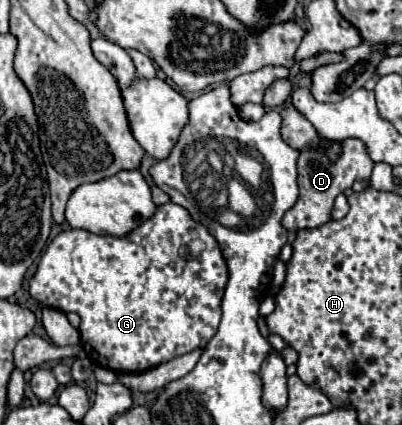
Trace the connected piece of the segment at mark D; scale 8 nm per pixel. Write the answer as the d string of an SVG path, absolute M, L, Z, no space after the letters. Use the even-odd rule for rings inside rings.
M319 136L317 148L305 148L299 152L297 158L297 182L299 182L299 198L291 210L283 216L283 226L289 230L297 228L317 228L331 220L331 208L333 200L343 192L345 186L351 186L357 180L367 180L371 176L375 162L371 162L367 154L367 146L359 142L359 138L345 138L345 140L327 140ZM337 142L341 146L341 154L337 160L329 160L325 150Z

